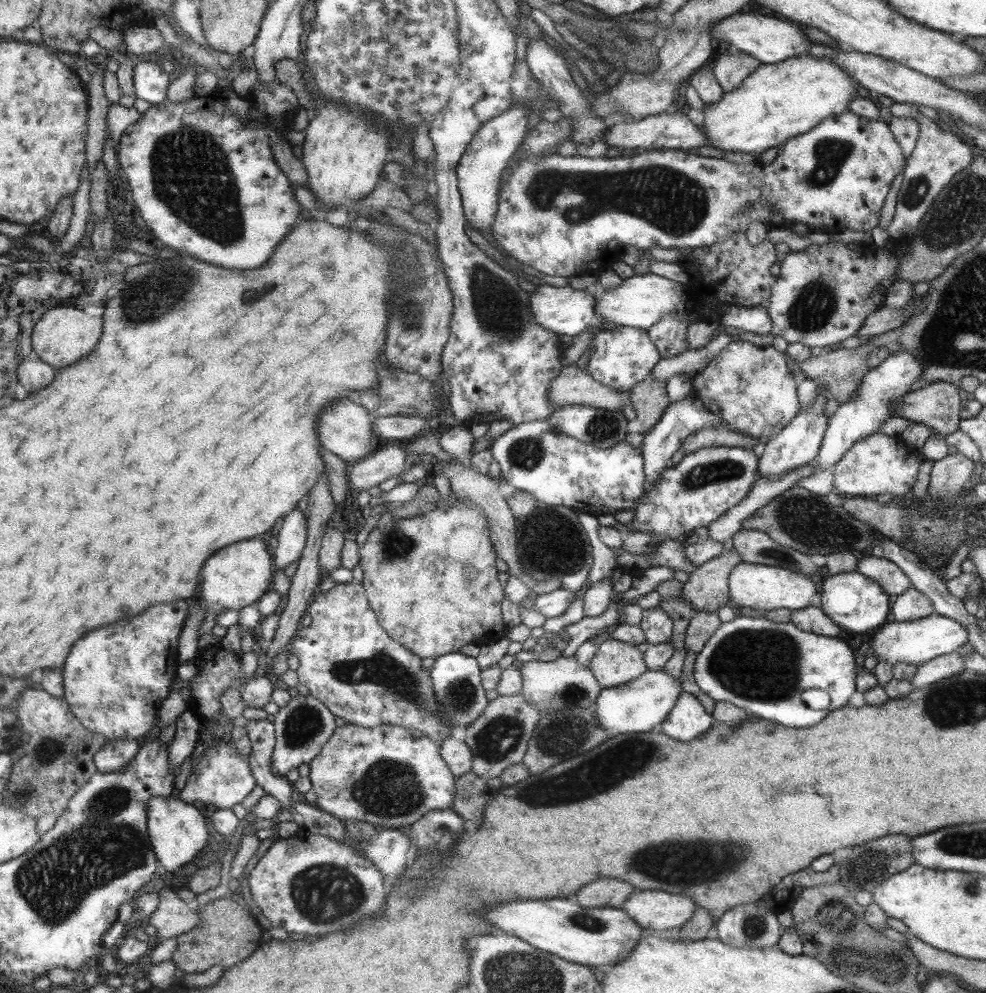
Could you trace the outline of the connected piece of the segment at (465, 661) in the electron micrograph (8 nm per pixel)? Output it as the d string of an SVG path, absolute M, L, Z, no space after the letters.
M459 651L443 654L433 661L429 674L435 700L443 708L443 711L439 711L441 720L445 726L451 726L449 730L465 729L465 726L481 716L487 706L487 700L481 684L481 670L475 658L465 656Z

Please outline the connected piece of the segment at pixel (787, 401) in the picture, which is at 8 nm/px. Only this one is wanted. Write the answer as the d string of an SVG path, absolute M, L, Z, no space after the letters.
M739 339L729 342L703 370L698 371L691 378L691 394L699 400L707 412L721 418L729 429L736 433L746 433L753 439L760 437L765 441L789 425L801 410L797 396L795 396L795 380L787 371L785 362L783 353L771 345L757 346Z

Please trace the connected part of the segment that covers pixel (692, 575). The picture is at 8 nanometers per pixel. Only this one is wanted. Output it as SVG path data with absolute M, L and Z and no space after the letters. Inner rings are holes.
M733 549L713 556L688 574L679 597L691 605L693 613L699 611L716 613L718 607L729 602L727 574L730 574L733 566L741 561L742 558Z

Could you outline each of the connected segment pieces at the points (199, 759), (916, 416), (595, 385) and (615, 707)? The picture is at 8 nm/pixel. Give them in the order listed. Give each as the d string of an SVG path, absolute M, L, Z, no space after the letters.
M208 738L200 744L191 764L190 775L178 797L183 799L183 802L199 800L217 809L230 809L231 806L239 804L257 784L247 762L247 757L239 755L232 742L225 740L213 742Z
M931 383L913 388L897 403L892 414L920 423L939 435L951 435L958 430L962 403L958 386L951 383Z
M575 363L559 370L559 374L551 380L547 392L547 398L556 407L577 404L607 411L622 411L626 405L621 391L595 381L591 374L579 369Z
M662 669L647 670L634 681L601 690L595 702L593 715L607 736L657 730L674 708L680 692L679 680L674 680L671 675L663 673Z

